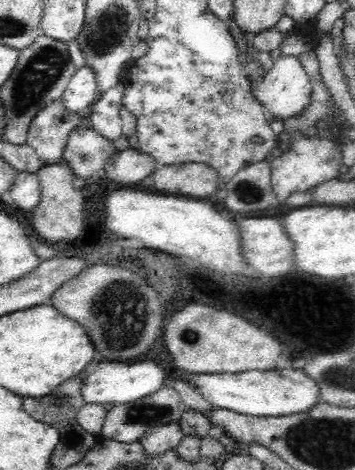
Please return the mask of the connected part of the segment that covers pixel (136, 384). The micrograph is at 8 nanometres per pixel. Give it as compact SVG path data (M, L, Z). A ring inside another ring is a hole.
M139 359L138 361L126 362L98 362L98 368L81 380L81 396L86 405L122 405L130 401L136 401L162 388L162 381L167 376L162 367L152 361Z

